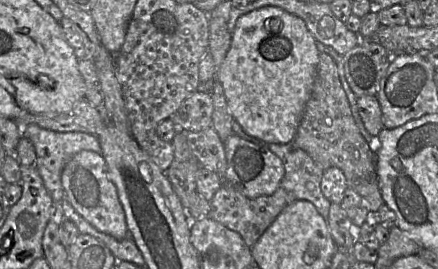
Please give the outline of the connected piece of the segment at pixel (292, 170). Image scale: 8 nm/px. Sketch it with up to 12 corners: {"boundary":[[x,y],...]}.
{"boundary":[[293,141],[269,143],[284,165],[280,186],[328,223],[321,165]]}

